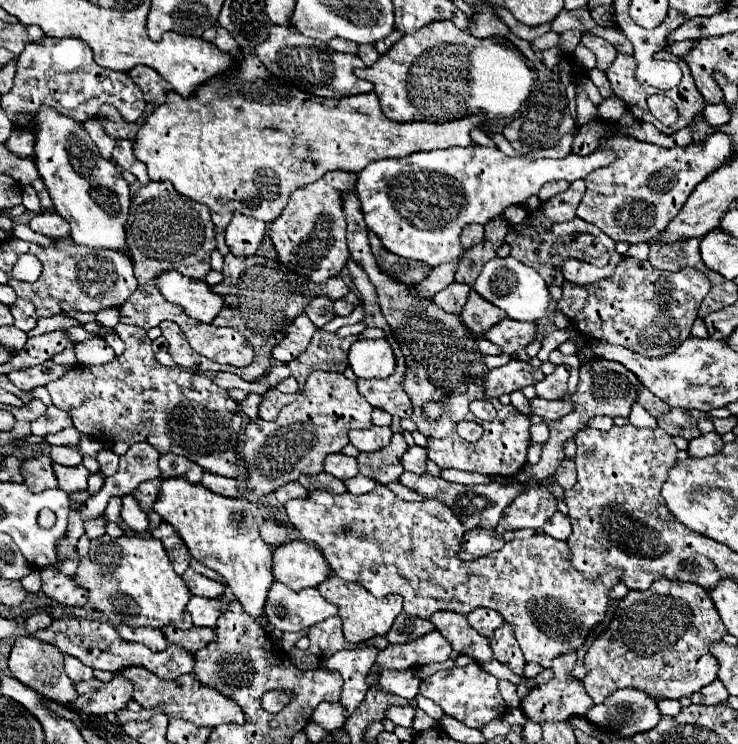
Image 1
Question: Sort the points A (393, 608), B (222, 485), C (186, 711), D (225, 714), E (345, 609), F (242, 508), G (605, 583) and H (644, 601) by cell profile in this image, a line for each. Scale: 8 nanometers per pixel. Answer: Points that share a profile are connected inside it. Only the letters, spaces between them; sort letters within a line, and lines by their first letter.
A E
B
C D
F
G
H

